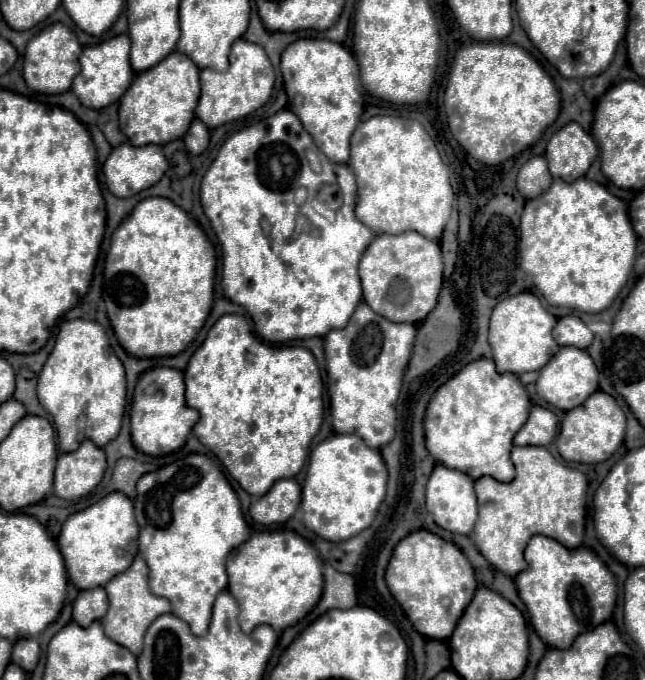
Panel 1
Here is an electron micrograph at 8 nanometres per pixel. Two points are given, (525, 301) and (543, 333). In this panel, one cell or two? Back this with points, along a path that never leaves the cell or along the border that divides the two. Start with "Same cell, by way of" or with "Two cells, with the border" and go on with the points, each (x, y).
Same cell, by way of (535, 304), (548, 326)

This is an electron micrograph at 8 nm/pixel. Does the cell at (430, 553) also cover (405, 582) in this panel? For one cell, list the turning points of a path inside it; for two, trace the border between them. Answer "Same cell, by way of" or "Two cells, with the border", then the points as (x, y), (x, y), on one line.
Same cell, by way of (417, 568)

